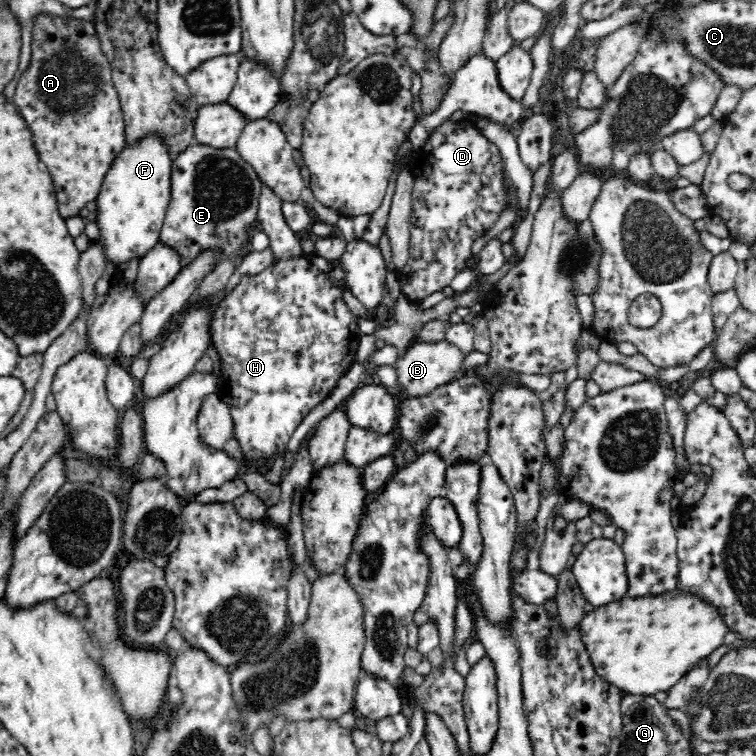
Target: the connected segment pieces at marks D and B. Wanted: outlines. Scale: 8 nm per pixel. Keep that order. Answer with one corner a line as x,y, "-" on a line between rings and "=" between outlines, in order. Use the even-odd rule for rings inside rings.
468,119
444,121
409,160
406,170
413,176
410,258
396,275
401,294
413,303
449,288
452,278
468,267
470,246
513,203
504,188
502,165
499,148
=
446,340
437,343
414,342
394,364
396,381
402,389
401,398
421,397
429,395
437,386
458,378
462,372
462,360
465,354
454,343

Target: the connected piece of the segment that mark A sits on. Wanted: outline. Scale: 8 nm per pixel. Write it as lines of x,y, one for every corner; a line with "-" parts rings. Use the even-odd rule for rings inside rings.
45,14
35,20
30,66
18,82
13,103
32,130
38,156
48,166
56,186
60,215
66,220
79,217
79,211
84,206
93,205
102,188
103,178
125,146
125,122
118,93
110,80
110,64
100,51
94,25
60,15
51,20
48,16

